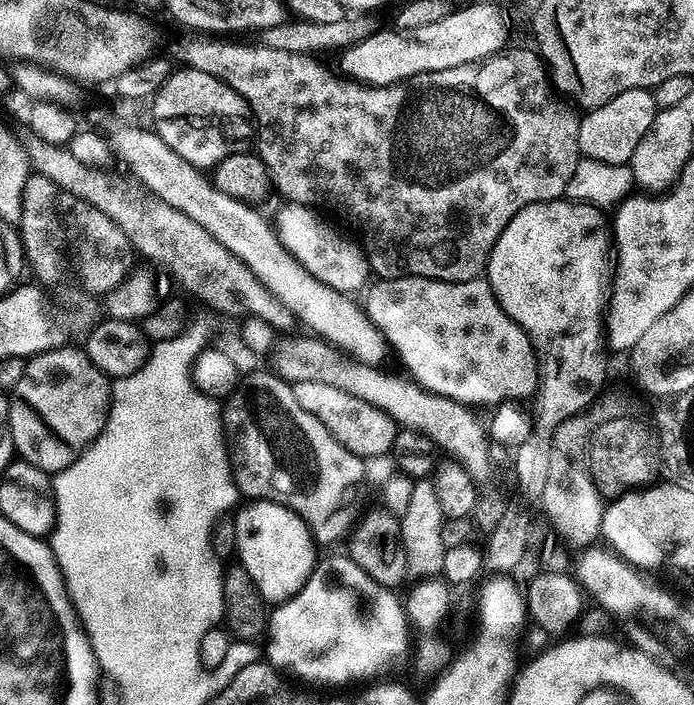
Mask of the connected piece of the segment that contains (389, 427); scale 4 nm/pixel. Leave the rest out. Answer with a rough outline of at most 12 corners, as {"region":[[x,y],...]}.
{"region":[[298,382],[298,406],[355,456],[387,457],[398,425],[323,382]]}

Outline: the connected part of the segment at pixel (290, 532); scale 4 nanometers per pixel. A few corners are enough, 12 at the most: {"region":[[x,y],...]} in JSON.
{"region":[[294,510],[235,513],[238,563],[269,605],[298,594],[318,545]]}

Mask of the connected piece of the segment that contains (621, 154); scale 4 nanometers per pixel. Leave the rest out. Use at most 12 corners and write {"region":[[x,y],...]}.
{"region":[[647,88],[585,111],[581,157],[628,164],[657,111]]}

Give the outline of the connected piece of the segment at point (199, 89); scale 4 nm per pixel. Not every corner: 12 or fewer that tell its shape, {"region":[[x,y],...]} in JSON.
{"region":[[187,66],[150,101],[151,127],[201,170],[253,143],[252,112]]}

